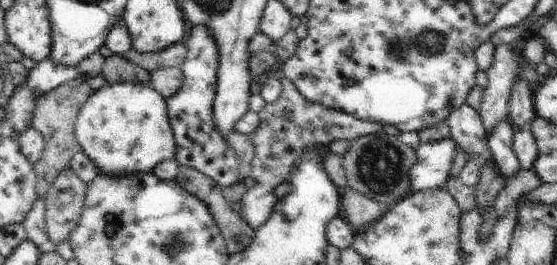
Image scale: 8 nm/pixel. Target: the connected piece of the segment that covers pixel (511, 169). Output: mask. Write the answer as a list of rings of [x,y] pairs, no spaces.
[[[500,122],[487,138],[488,148],[499,174],[505,181],[510,181],[520,169],[520,164],[513,150],[513,135],[516,129],[510,122]]]

